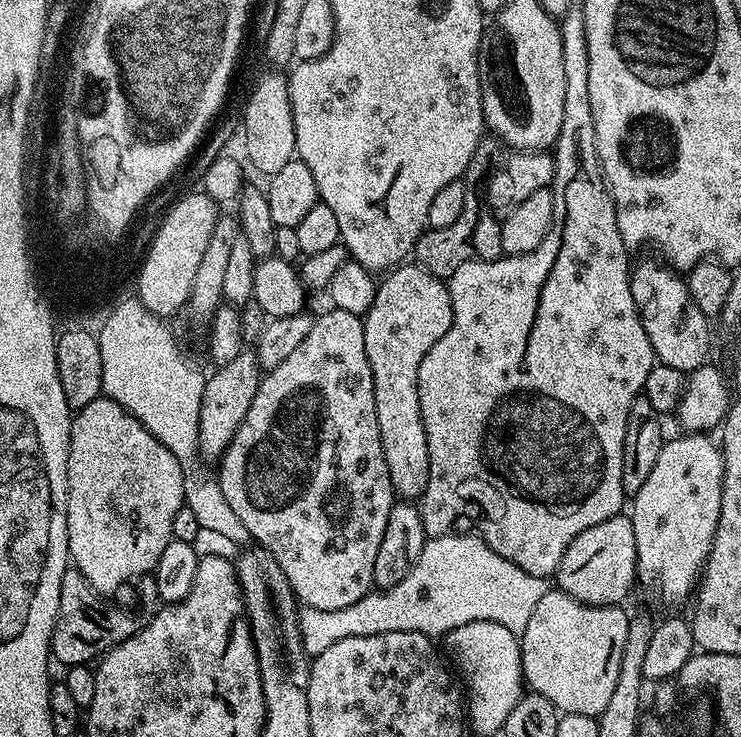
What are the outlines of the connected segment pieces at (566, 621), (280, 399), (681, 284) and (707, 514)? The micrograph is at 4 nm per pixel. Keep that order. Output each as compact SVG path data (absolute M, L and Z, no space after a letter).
M559 590L542 594L538 606L534 606L534 614L530 614L530 622L526 622L526 630L518 636L525 685L531 691L542 694L542 698L550 698L550 702L554 702L554 706L561 713L586 714L599 718L602 710L606 710L610 703L614 686L618 686L618 670L622 666L622 650L626 650L630 619L629 613L624 613L624 610L615 604L583 604Z
M332 308L312 321L310 334L306 334L303 342L298 342L295 350L276 368L271 369L261 379L258 394L254 394L254 402L250 402L250 410L246 410L246 418L242 426L234 434L228 449L218 461L220 473L218 479L222 494L226 494L226 502L230 502L230 510L238 514L242 526L246 526L249 537L259 547L272 555L274 562L286 574L292 592L297 601L305 608L314 610L342 610L346 606L354 606L358 598L373 591L374 558L378 558L378 546L382 546L382 533L386 531L386 518L390 518L390 510L394 503L394 493L390 482L390 470L386 470L386 454L382 450L382 434L378 426L378 410L374 406L374 378L370 370L370 362L366 358L366 338L364 337L364 321L354 314L346 314L346 310Z
M644 260L637 268L635 265L631 269L634 302L642 330L646 330L646 338L650 338L652 353L657 361L687 374L709 363L708 347L712 344L712 336L708 333L710 320L702 314L702 310L698 310L698 306L694 306L685 277L667 263L656 260Z
M708 434L679 435L673 440L672 437L665 439L658 462L654 462L654 470L650 470L642 490L638 490L638 494L630 500L630 519L636 539L636 578L639 587L652 593L660 604L680 604L691 592L693 595L708 562L722 510L724 454L721 445L717 441L715 444Z

